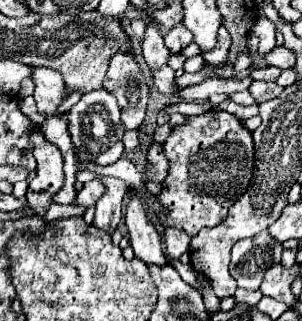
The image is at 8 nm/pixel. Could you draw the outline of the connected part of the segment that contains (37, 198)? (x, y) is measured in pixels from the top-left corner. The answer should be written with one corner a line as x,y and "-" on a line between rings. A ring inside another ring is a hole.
39,125
31,127
29,139
33,143
33,155
37,161
37,169
35,169
35,177
29,183
25,197
27,197
29,207
39,217
43,217
47,213
49,205
53,203
53,197
61,191
61,187
65,183
63,157
61,157
59,147
55,143
47,141
47,137
39,129

